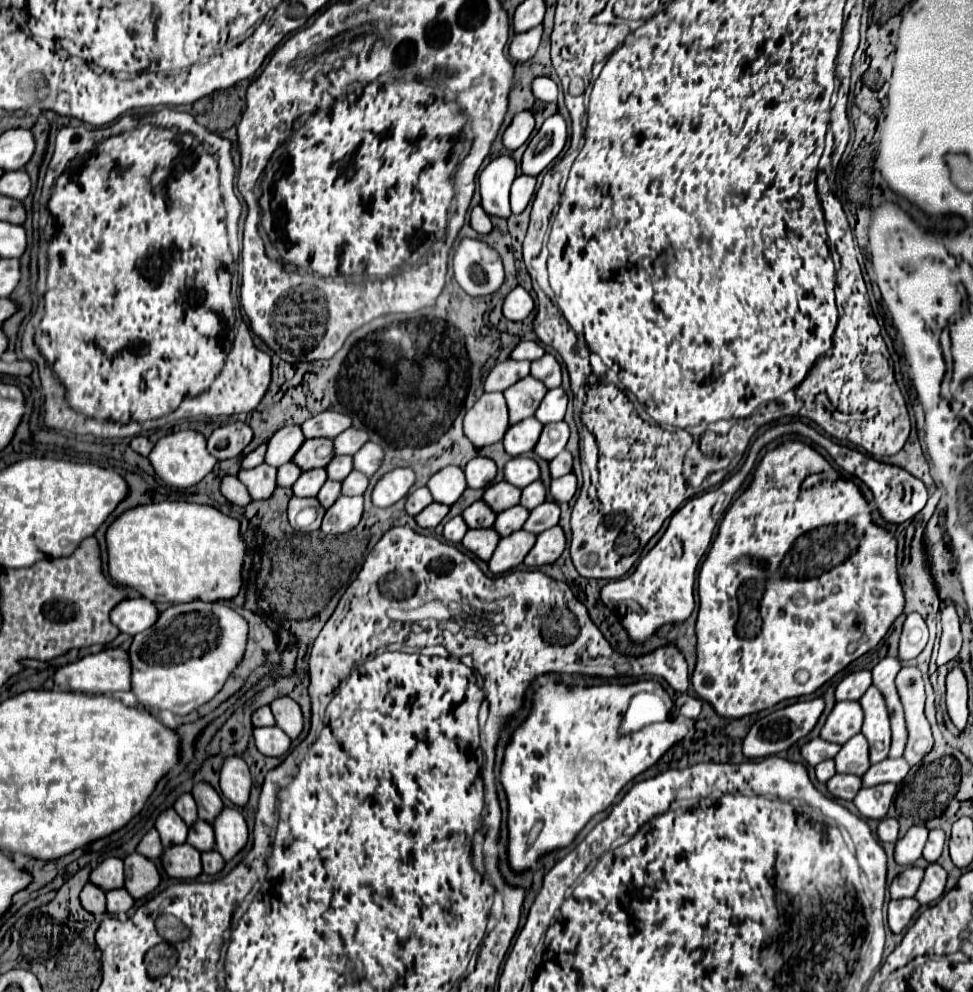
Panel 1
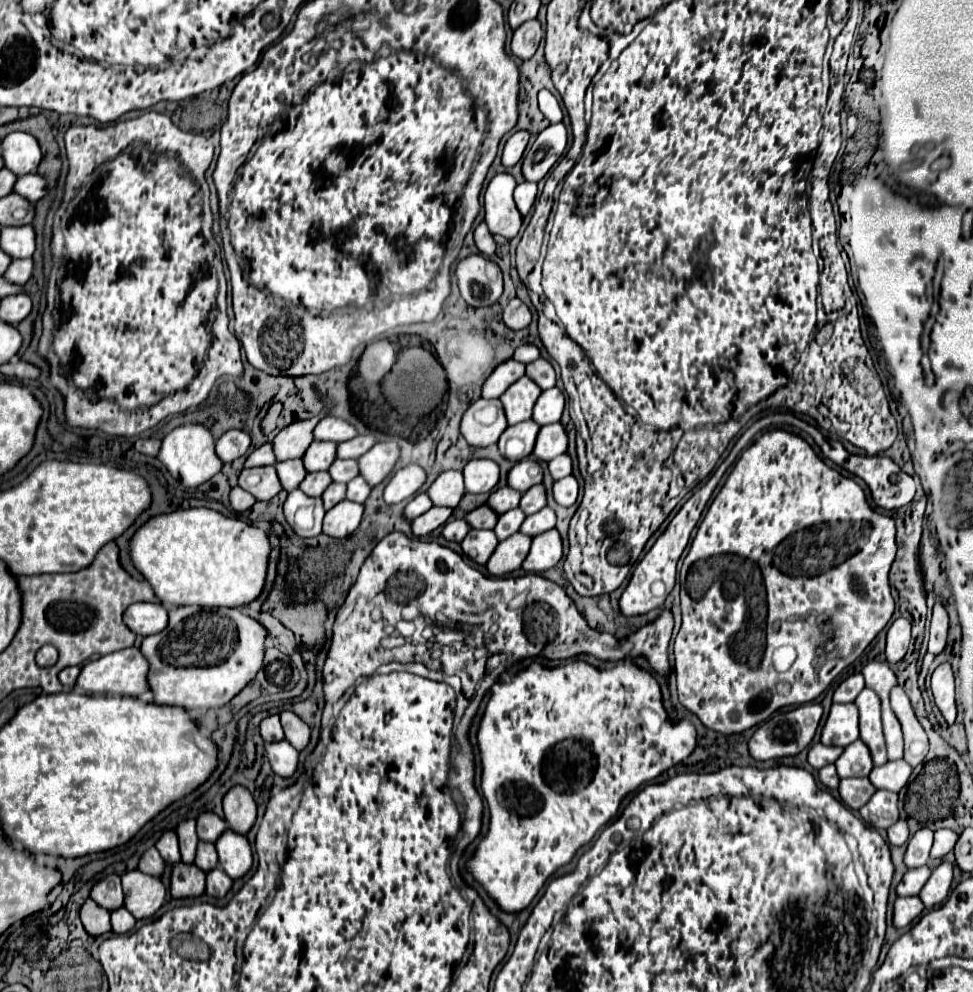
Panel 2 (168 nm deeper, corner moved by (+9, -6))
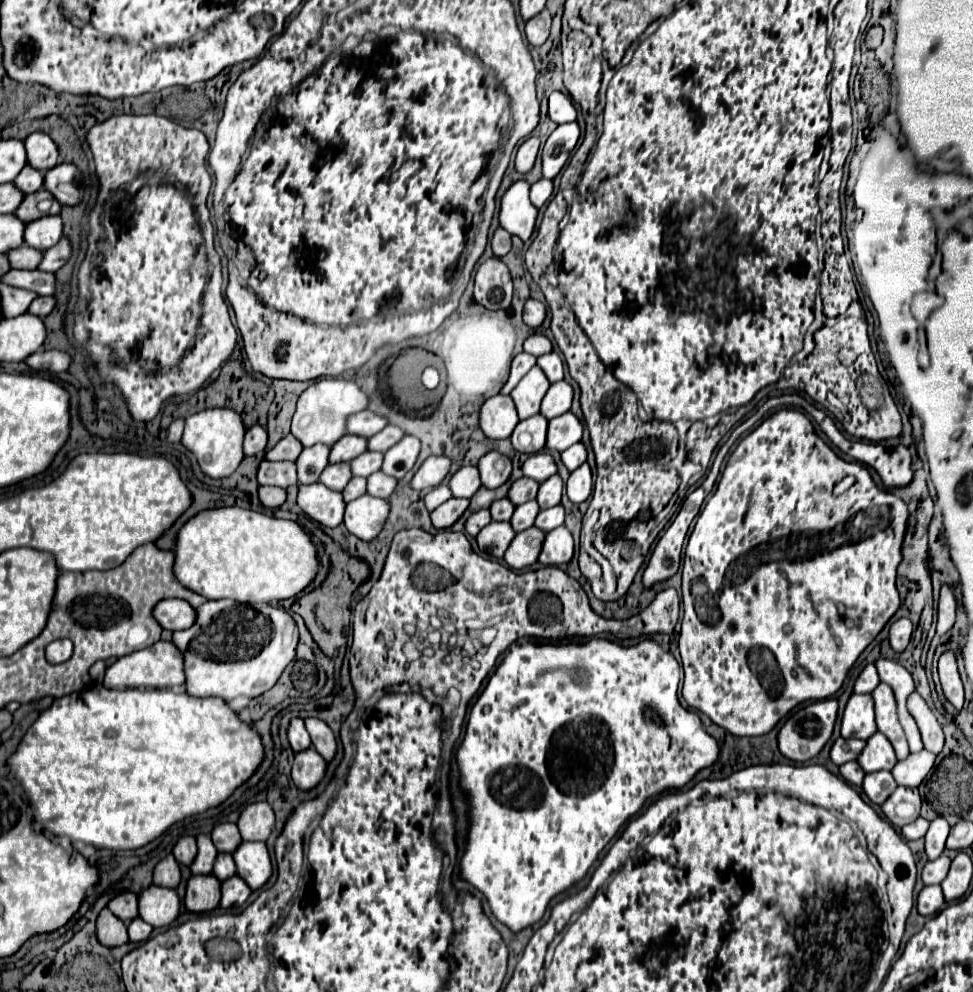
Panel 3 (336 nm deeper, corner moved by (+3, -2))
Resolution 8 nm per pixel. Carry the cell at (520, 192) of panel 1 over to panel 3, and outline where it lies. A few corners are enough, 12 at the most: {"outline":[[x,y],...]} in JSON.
{"outline":[[553,180],[531,186],[531,202],[541,208],[553,194]]}

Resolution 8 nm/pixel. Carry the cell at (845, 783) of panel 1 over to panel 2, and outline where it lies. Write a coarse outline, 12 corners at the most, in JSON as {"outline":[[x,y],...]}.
{"outline":[[843,778],[841,802],[853,812],[875,792],[867,778]]}

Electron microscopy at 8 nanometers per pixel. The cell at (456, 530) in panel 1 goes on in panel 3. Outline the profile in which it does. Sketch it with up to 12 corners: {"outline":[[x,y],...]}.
{"outline":[[479,510],[465,522],[465,532],[477,536],[491,522],[489,510]]}

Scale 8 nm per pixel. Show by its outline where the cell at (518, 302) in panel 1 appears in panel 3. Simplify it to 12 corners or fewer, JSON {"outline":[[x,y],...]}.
{"outline":[[529,298],[523,310],[527,326],[539,328],[545,320],[545,304]]}

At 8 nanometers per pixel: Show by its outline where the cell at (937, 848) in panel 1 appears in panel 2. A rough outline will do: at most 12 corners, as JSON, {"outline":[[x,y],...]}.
{"outline":[[935,830],[931,860],[943,858],[953,850],[957,834]]}

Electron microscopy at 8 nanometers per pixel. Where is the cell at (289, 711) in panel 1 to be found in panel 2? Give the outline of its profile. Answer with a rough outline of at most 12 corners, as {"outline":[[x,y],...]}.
{"outline":[[289,710],[279,714],[285,740],[303,750],[309,726]]}

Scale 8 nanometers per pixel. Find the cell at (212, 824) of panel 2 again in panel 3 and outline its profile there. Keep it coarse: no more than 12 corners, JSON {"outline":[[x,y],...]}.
{"outline":[[219,824],[211,840],[219,852],[233,854],[243,842],[235,824]]}

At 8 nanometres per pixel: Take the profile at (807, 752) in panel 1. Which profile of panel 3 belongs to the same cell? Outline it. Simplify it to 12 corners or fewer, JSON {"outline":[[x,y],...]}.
{"outline":[[837,738],[831,760],[841,766],[857,760],[865,740]]}

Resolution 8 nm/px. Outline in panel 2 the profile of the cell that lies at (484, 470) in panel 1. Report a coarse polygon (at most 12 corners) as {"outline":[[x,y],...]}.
{"outline":[[487,458],[463,468],[465,492],[491,492],[499,466]]}

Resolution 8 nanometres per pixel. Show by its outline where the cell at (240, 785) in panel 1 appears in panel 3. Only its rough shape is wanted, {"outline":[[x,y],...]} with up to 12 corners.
{"outline":[[267,802],[241,812],[243,840],[267,842],[275,814]]}

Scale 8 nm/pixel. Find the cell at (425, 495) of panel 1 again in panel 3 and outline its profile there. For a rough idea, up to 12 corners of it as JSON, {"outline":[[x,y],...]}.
{"outline":[[447,484],[433,488],[425,496],[425,506],[433,512],[453,498]]}

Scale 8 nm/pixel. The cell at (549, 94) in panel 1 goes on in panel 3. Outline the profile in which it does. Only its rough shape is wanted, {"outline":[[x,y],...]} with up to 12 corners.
{"outline":[[567,94],[549,96],[549,118],[555,124],[577,120]]}

